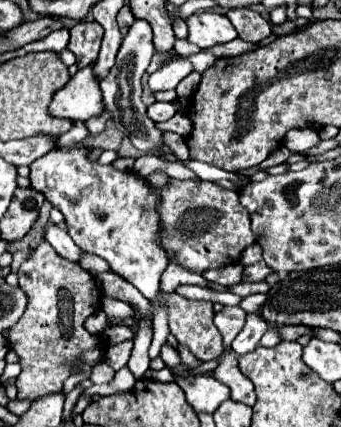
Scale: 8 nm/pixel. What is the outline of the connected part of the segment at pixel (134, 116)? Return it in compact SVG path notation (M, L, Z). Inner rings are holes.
M137 19L133 23L133 27L129 29L129 33L123 37L115 65L113 65L111 73L107 75L107 79L101 81L103 105L107 111L111 111L117 129L123 135L127 135L139 151L159 151L159 157L163 161L175 163L177 155L163 143L163 131L157 129L155 123L147 117L147 105L141 101L141 77L143 77L145 69L149 67L149 61L155 53L151 37L153 37L151 25L147 25L147 21L141 21L141 19Z

